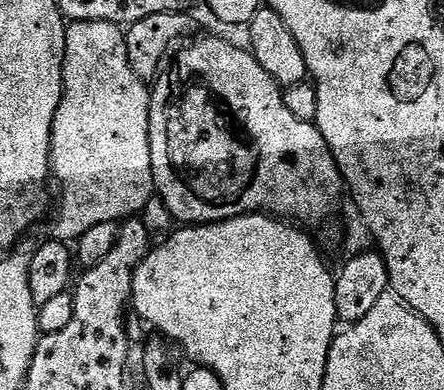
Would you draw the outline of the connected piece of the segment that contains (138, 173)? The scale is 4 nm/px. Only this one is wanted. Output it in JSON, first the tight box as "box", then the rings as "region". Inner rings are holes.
{"box":[50,22,154,244],"region":[[[70,22],[66,28],[66,55],[62,65],[62,99],[60,108],[56,108],[56,120],[52,124],[50,133],[50,172],[53,181],[58,181],[58,190],[62,195],[57,195],[58,219],[54,222],[55,239],[67,244],[81,238],[86,228],[96,228],[96,224],[105,222],[117,223],[119,220],[133,218],[141,215],[146,205],[152,199],[154,173],[152,172],[152,152],[150,151],[150,91],[151,87],[136,72],[132,72],[132,64],[128,60],[126,35],[123,27],[114,22]]]}

